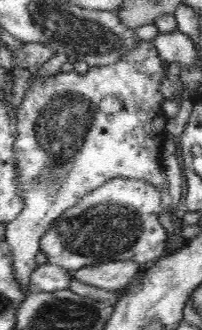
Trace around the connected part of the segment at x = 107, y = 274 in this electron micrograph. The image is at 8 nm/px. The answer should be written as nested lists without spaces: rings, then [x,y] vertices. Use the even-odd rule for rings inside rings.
[[[137,260],[108,261],[77,269],[72,273],[72,277],[87,285],[117,292],[133,283],[142,268],[144,266],[137,263]]]

